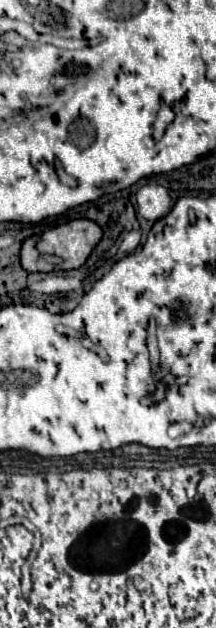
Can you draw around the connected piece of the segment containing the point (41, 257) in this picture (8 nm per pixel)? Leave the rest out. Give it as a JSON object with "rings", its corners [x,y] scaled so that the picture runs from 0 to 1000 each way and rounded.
{"rings":[[[338,349],[319,355],[218,365],[199,374],[144,374],[97,390],[97,425],[116,432],[199,432],[199,435],[356,428],[403,416],[403,409],[458,387],[468,374],[477,374],[468,361],[412,349]]]}

